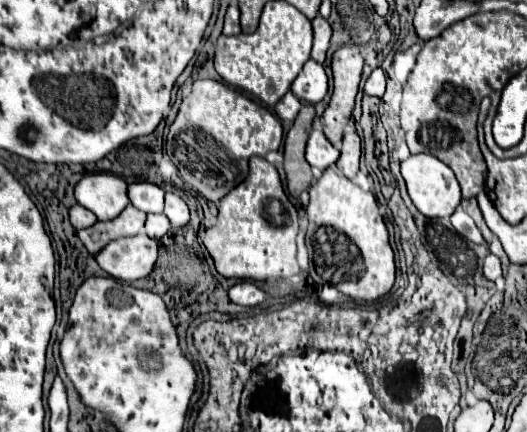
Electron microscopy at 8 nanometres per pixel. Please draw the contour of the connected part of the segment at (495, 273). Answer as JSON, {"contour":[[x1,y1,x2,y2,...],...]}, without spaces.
{"contour":[[488,254,486,260,484,260,484,276,488,280,498,280,502,278,502,264,500,264,500,258,494,256,494,254]]}

